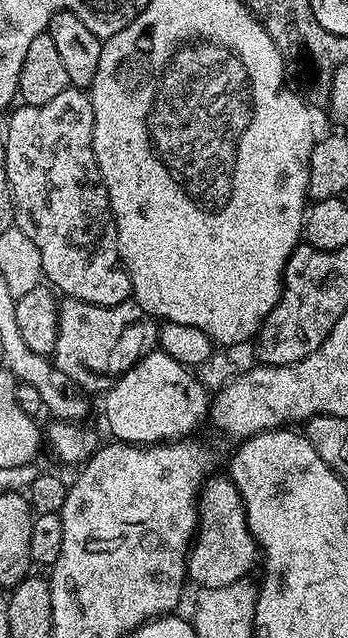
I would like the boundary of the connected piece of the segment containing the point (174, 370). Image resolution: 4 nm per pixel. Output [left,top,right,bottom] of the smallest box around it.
[104,348,195,444]

